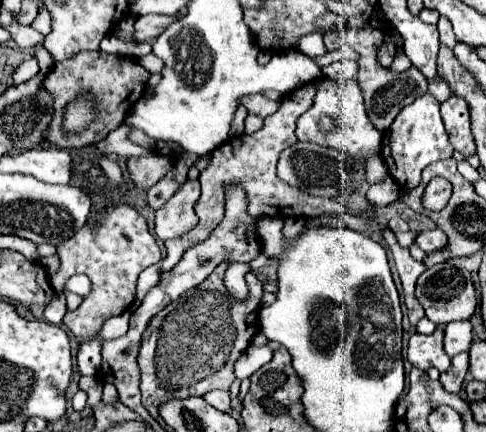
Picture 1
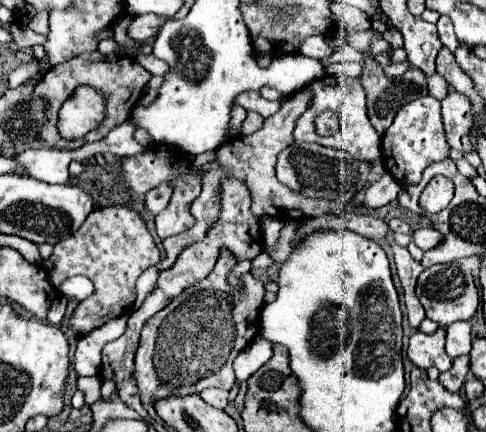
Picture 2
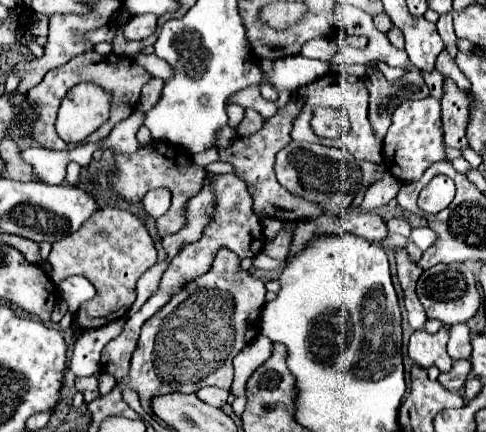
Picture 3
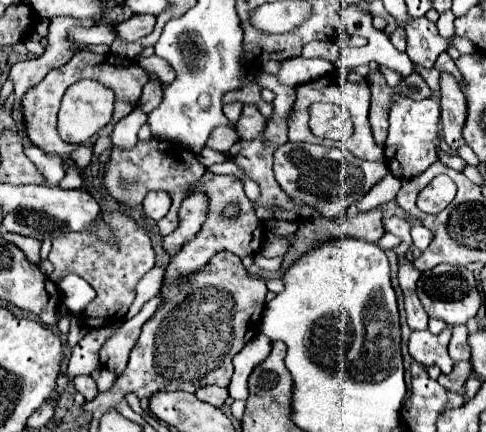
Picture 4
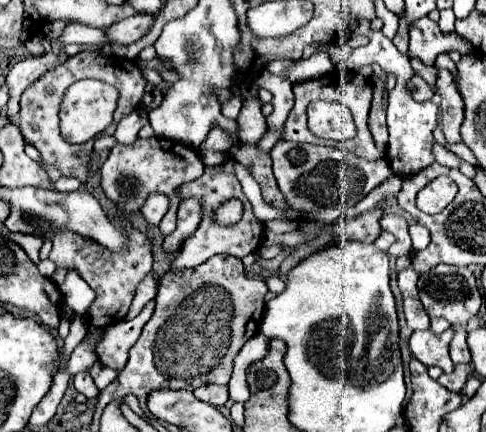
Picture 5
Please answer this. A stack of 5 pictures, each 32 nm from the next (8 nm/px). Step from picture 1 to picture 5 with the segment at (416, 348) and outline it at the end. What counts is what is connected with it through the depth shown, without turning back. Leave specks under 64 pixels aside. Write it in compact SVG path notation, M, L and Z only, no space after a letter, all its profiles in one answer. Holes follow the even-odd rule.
M448 328L444 334L436 336L434 332L414 332L410 336L410 352L424 366L440 366L446 374L454 370L454 364L448 356L448 346L454 338L454 330Z

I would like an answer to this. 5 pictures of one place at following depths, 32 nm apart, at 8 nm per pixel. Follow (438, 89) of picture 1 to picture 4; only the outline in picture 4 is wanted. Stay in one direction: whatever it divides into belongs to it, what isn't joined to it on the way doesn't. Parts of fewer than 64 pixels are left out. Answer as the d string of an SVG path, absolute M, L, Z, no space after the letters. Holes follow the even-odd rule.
M414 64L414 70L426 80L426 84L432 88L434 96L438 96L438 78L440 78L440 72L436 68L422 68L418 64Z

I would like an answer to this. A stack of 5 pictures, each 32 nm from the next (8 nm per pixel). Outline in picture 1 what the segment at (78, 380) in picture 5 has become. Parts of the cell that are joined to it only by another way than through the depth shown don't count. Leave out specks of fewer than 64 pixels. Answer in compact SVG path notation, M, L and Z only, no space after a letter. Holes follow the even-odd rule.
M82 376L78 386L88 394L88 406L96 406L102 400L102 382L96 382L96 378Z

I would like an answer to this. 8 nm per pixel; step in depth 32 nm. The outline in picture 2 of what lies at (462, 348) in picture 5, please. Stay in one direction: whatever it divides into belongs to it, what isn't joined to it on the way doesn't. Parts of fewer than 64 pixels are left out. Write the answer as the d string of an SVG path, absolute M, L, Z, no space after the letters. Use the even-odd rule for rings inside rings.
M460 322L460 324L450 324L446 328L448 336L446 336L446 352L450 358L458 358L458 356L468 356L470 354L470 324L468 322Z

